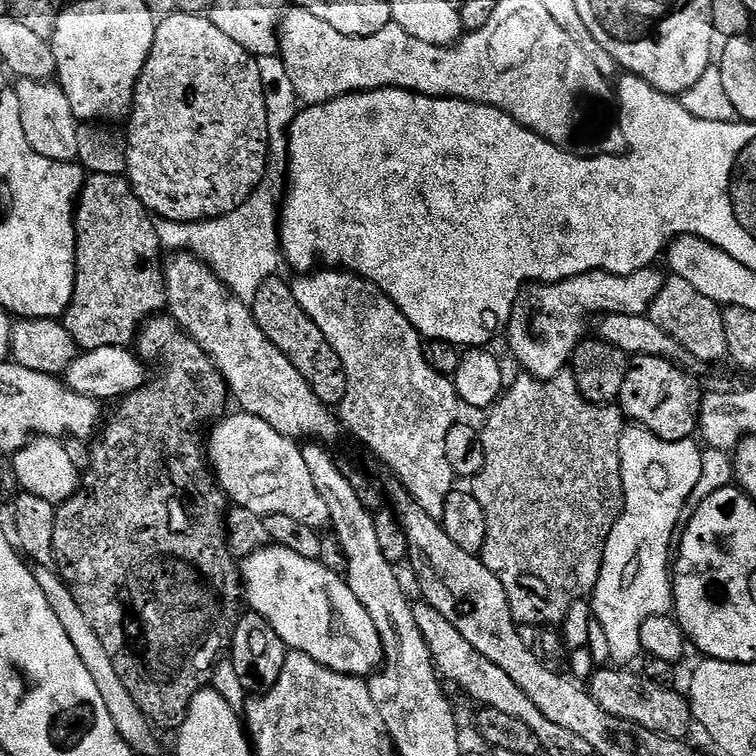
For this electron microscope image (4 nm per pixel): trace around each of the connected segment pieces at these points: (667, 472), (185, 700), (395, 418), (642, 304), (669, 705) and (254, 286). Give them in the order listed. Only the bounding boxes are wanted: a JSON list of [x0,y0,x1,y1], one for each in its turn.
[[590,426,702,665],[54,318,242,730],[291,270,458,517],[506,267,665,380],[590,666,694,740],[155,55,298,305]]

